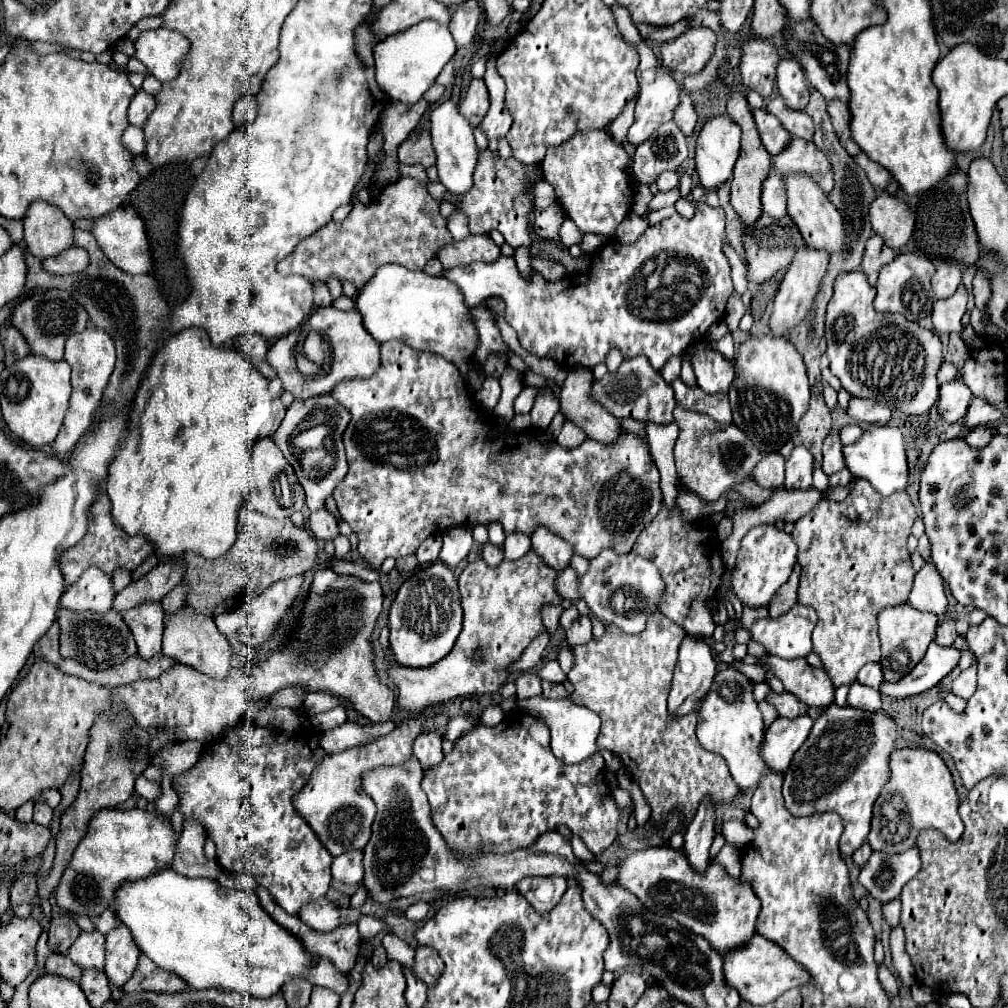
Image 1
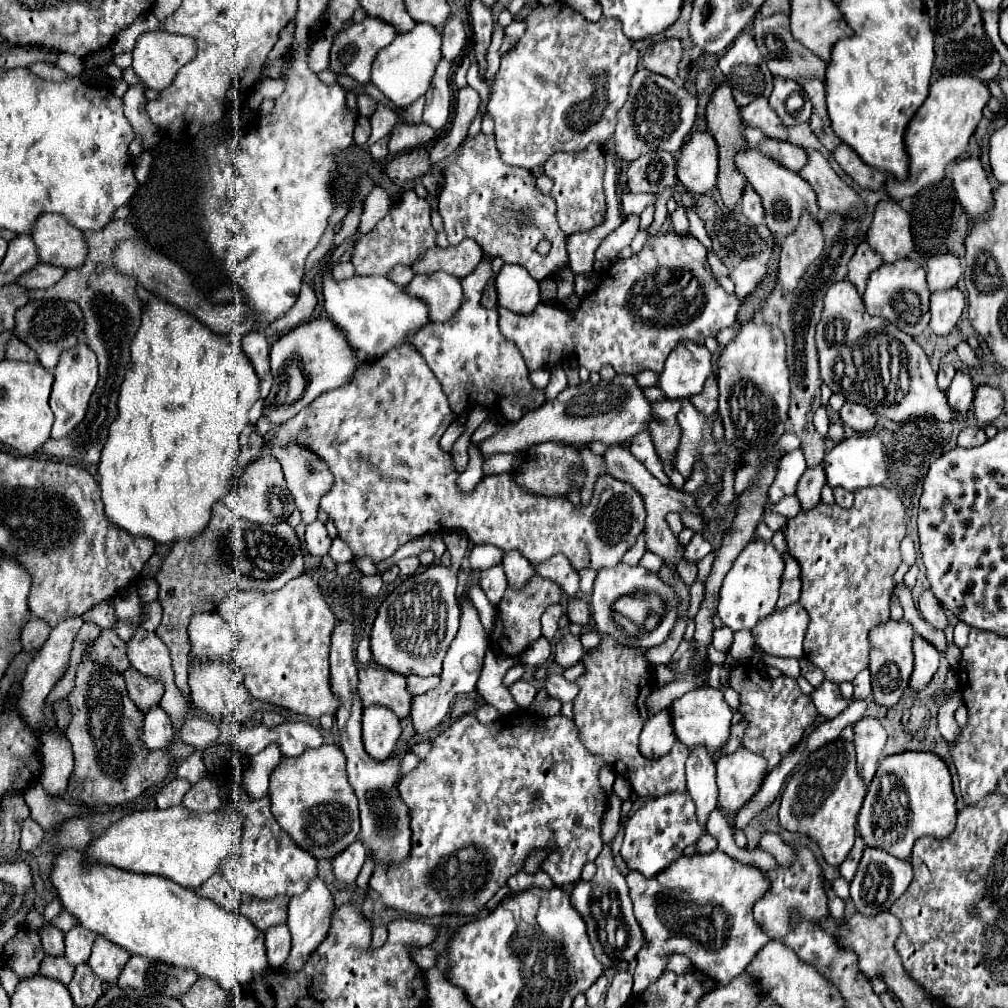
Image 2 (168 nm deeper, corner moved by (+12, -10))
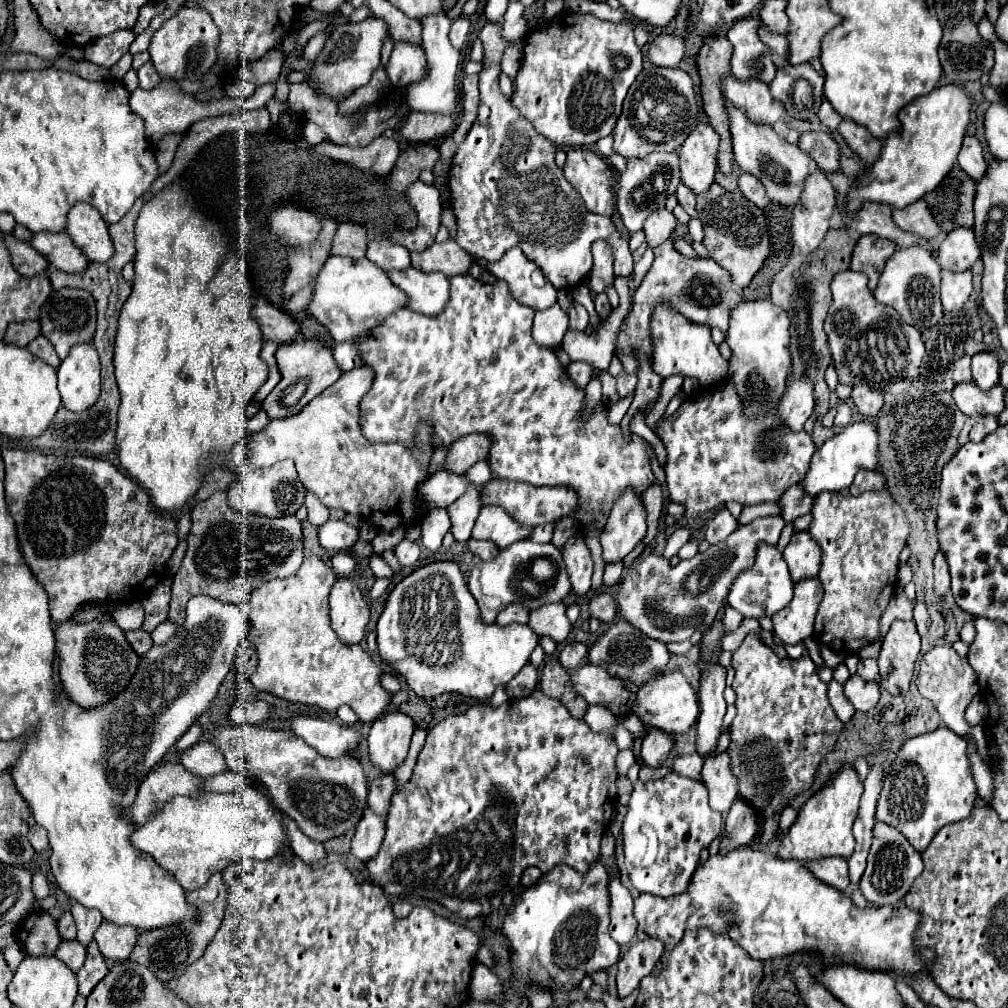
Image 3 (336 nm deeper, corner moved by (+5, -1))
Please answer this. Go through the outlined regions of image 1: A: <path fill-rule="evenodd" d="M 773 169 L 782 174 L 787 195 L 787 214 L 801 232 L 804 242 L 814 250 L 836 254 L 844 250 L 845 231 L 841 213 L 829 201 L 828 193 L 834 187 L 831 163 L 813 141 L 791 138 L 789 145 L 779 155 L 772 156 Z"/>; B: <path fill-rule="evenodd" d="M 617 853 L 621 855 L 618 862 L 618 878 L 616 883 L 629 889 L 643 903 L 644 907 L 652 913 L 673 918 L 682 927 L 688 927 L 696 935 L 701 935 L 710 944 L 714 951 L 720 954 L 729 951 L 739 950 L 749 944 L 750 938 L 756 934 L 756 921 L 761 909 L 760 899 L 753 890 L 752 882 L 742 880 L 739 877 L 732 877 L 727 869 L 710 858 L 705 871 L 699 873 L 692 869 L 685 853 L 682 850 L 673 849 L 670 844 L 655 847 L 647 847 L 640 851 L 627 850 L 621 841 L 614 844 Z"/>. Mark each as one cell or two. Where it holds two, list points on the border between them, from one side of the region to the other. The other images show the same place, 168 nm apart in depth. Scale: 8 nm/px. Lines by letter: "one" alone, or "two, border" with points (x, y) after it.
A: two, border (782, 174), (784, 172), (791, 173), (803, 170), (827, 194)
B: one

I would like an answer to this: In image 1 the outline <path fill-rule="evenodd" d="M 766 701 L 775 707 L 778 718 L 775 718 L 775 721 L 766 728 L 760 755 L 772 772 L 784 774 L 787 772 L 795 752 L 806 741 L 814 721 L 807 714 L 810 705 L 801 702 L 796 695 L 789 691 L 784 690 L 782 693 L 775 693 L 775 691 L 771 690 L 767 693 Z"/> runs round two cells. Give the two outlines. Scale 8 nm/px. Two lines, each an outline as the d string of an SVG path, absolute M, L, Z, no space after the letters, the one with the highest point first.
M773 690L769 691L766 696L766 701L775 707L775 712L778 717L787 719L801 717L801 715L807 714L810 708L810 705L801 702L796 695L786 690L782 693L775 693Z
M808 714L796 719L778 717L766 728L760 755L772 772L787 772L795 752L806 741L813 722Z

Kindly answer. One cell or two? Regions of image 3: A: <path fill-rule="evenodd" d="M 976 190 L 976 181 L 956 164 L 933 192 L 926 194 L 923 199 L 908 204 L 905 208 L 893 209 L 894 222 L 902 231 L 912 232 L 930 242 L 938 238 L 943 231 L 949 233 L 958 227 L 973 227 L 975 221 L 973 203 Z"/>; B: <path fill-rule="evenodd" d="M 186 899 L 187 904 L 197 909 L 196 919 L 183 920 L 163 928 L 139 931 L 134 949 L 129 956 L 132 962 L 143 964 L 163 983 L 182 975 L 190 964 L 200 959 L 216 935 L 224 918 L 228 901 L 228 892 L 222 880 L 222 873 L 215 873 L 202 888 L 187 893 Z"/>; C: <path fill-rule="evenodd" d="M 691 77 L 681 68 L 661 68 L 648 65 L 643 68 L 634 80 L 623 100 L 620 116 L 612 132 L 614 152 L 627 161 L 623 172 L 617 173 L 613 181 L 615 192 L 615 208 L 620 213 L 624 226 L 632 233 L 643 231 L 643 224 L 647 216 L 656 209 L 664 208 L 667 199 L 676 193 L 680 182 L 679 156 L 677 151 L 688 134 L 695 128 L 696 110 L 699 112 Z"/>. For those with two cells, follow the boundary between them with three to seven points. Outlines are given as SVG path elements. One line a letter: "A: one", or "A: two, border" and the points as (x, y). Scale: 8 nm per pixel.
A: two, border (924, 198), (931, 214), (942, 231)
B: one
C: two, border (676, 151), (653, 151), (642, 158), (631, 158), (627, 161)

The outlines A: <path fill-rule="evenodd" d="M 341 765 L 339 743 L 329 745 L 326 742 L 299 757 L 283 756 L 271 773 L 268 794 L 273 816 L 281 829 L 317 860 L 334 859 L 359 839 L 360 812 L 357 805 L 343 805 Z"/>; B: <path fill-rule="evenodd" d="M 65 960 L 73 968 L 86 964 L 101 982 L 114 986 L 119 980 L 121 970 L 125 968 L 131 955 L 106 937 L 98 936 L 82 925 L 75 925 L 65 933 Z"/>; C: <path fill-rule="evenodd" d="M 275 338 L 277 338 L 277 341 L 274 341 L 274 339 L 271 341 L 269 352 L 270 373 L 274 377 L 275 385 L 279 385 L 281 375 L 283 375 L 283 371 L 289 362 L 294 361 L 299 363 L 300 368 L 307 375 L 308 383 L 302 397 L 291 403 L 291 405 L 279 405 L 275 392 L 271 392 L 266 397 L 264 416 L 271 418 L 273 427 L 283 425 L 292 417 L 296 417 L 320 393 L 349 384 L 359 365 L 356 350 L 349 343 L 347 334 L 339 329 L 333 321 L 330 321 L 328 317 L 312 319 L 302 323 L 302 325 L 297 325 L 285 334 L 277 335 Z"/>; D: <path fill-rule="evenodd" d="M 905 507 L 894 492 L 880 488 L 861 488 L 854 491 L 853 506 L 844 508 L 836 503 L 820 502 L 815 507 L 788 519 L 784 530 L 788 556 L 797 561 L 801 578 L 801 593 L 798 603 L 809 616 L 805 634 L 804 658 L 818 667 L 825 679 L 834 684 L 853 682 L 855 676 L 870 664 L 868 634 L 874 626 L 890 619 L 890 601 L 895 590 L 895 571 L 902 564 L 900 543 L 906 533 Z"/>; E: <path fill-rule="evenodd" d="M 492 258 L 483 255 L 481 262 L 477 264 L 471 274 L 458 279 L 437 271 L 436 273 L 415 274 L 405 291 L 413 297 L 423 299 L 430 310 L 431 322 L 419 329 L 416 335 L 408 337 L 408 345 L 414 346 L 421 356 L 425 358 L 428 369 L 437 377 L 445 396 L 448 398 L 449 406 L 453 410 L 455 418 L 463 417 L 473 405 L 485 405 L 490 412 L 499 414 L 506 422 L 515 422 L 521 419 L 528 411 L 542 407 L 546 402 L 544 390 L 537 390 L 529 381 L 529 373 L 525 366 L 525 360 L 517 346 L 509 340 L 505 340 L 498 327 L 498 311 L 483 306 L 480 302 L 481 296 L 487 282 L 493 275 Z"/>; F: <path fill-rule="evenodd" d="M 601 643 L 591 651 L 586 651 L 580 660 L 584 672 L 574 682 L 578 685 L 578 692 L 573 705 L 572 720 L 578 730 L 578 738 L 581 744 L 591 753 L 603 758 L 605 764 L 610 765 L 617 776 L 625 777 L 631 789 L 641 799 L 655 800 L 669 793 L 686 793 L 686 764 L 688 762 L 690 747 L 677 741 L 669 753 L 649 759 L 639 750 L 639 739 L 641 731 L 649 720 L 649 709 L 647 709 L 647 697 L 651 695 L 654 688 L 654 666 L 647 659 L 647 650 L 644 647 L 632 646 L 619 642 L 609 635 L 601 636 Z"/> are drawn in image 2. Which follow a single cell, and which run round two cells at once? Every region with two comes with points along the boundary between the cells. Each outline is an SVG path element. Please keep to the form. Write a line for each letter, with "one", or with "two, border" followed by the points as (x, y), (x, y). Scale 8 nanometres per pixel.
A: one
B: two, border (98, 936), (92, 944), (87, 963)
C: one
D: one
E: two, border (462, 279), (460, 284), (463, 289), (463, 300), (458, 310), (447, 320), (431, 322)
F: one

